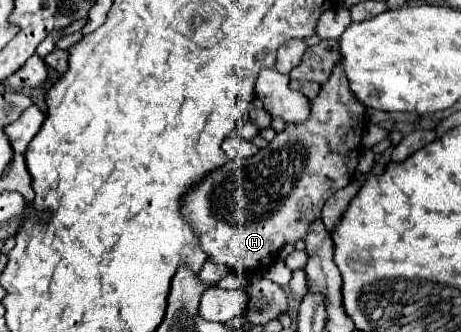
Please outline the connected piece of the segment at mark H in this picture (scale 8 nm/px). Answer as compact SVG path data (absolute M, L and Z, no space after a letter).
M337 65L327 83L321 85L321 91L319 95L309 101L309 109L311 109L311 115L303 121L303 123L285 123L285 129L281 133L275 135L275 139L271 139L267 143L267 147L259 149L257 155L253 157L247 157L247 159L235 159L235 161L227 161L223 167L211 171L199 185L195 185L187 195L185 195L185 205L181 207L181 213L185 213L185 219L189 223L193 223L193 229L197 229L197 235L199 235L199 241L201 241L201 249L207 253L207 257L213 261L213 263L221 263L221 265L227 265L231 273L235 275L259 275L259 273L265 273L265 269L275 261L273 255L285 245L285 243L295 243L299 239L305 237L307 233L307 227L309 227L309 221L313 221L313 217L321 217L321 207L323 203L339 189L343 189L345 185L351 183L351 177L353 177L353 171L357 167L357 159L359 159L359 151L361 151L361 135L363 135L363 129L365 129L365 107L359 105L359 101L353 97L351 89L349 89L349 83L345 81L345 73L341 73L341 65Z

